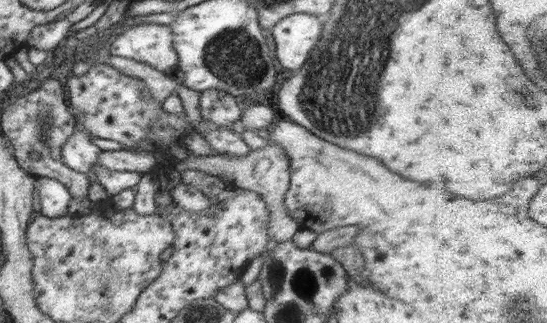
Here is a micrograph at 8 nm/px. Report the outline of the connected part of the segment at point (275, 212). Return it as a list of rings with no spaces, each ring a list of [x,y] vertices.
[[[267,138],[268,144],[261,149],[251,150],[246,156],[190,156],[185,160],[175,163],[175,170],[182,172],[185,170],[203,171],[209,175],[216,175],[221,179],[230,182],[231,185],[258,193],[265,202],[266,208],[270,211],[267,234],[272,243],[285,242],[301,230],[300,226],[288,214],[285,207],[285,194],[290,188],[289,160],[286,153],[280,147]]]

